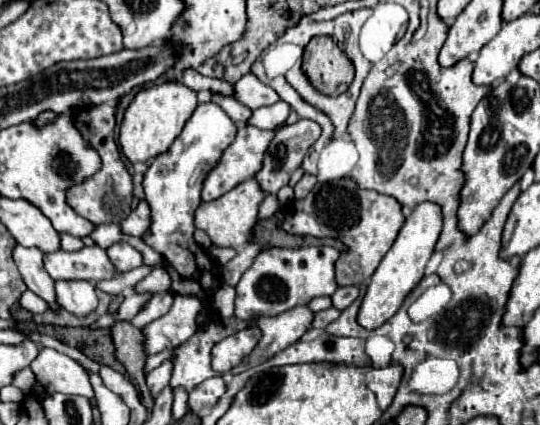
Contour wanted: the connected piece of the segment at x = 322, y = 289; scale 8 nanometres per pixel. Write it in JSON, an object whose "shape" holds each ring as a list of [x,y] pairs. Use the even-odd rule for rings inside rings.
{"shape":[[[307,246],[295,250],[269,248],[259,252],[237,284],[235,316],[239,320],[277,316],[295,306],[303,306],[317,296],[331,296],[337,290],[337,282],[335,282],[337,258],[339,258],[339,250],[331,246]]]}

